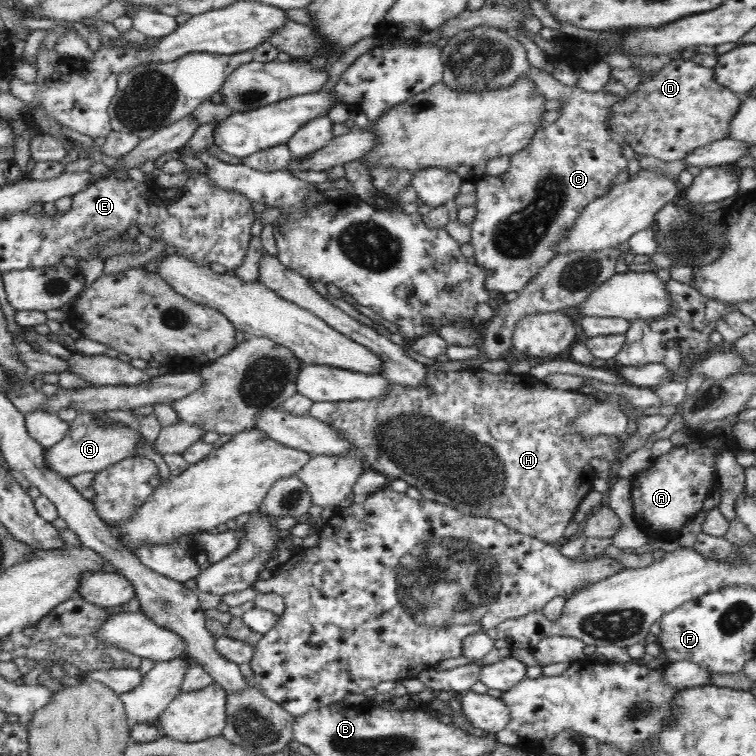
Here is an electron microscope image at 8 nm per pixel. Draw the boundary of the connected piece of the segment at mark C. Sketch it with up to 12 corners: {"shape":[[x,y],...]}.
{"shape":[[528,74],[560,116],[475,182],[475,266],[519,294],[628,161],[618,95]]}

